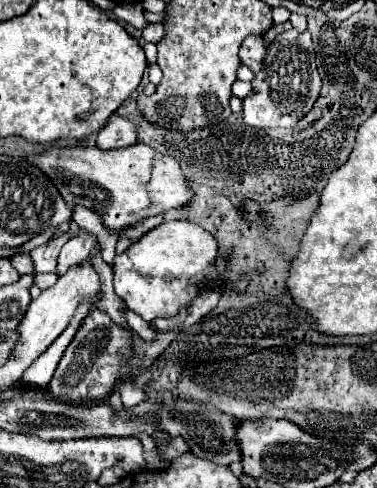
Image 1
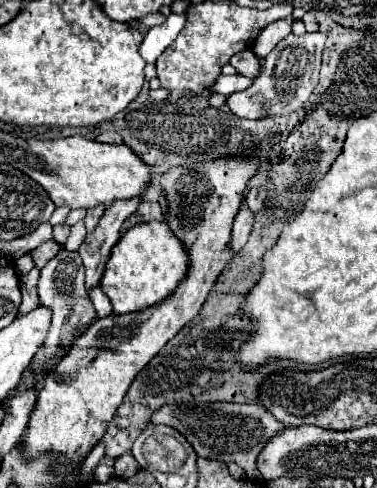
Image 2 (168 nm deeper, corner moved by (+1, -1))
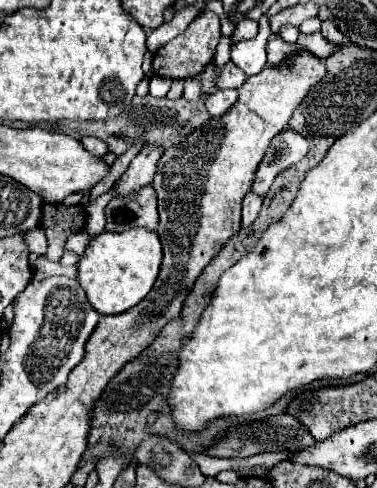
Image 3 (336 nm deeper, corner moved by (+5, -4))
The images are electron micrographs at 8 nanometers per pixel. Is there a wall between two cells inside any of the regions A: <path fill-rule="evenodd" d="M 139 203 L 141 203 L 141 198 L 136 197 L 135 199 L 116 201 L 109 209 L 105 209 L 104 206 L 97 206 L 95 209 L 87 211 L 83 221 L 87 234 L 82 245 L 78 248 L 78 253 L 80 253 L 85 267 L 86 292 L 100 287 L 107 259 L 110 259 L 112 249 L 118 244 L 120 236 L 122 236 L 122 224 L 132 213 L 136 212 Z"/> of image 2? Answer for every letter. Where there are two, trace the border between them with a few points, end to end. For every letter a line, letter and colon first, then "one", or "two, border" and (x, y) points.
A: two, border (105, 209), (94, 230), (87, 233)

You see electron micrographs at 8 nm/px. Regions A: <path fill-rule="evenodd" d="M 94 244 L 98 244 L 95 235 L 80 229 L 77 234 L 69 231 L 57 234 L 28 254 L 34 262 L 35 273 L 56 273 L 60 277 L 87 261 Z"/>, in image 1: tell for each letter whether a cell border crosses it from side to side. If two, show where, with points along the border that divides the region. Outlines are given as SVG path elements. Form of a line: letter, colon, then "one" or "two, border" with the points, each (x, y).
A: two, border (73, 234), (56, 255), (56, 272)

